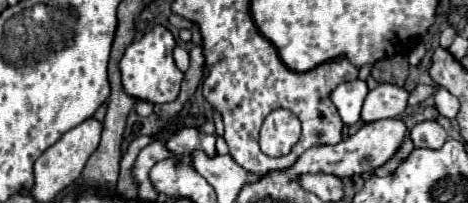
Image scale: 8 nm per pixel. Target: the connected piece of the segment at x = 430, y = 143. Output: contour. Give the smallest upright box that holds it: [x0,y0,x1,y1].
[411,120,447,150]

